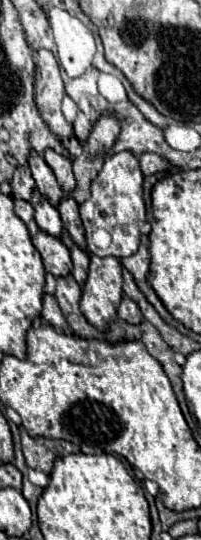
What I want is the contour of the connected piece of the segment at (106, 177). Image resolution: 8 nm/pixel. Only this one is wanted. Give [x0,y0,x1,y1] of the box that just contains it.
[79,152,145,258]

